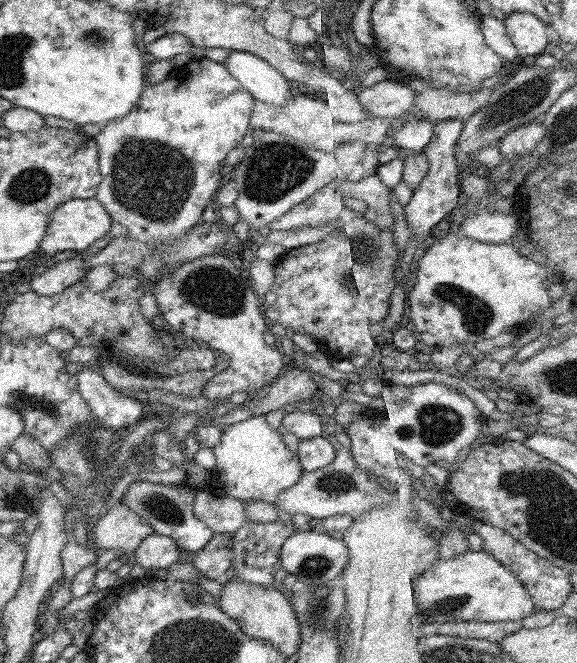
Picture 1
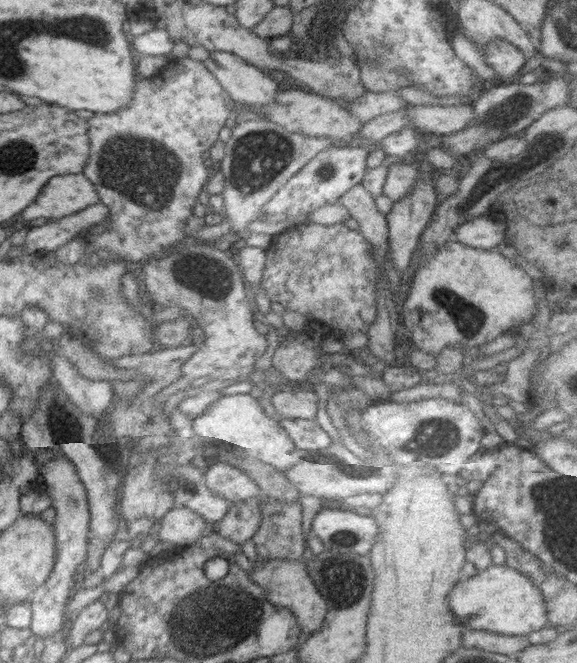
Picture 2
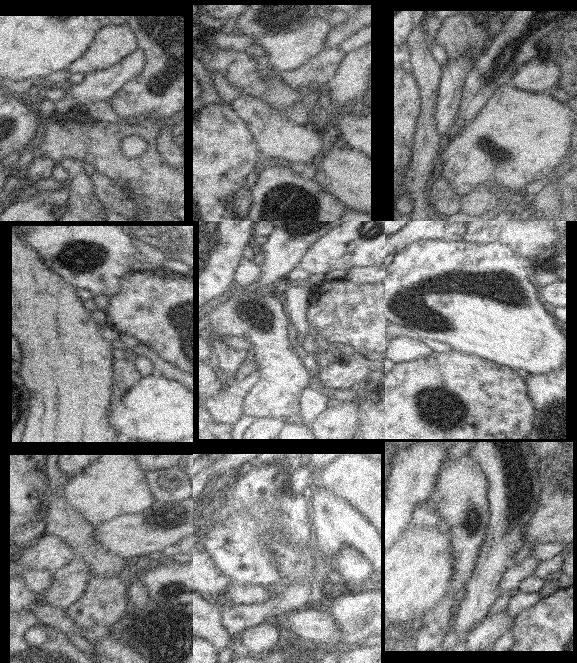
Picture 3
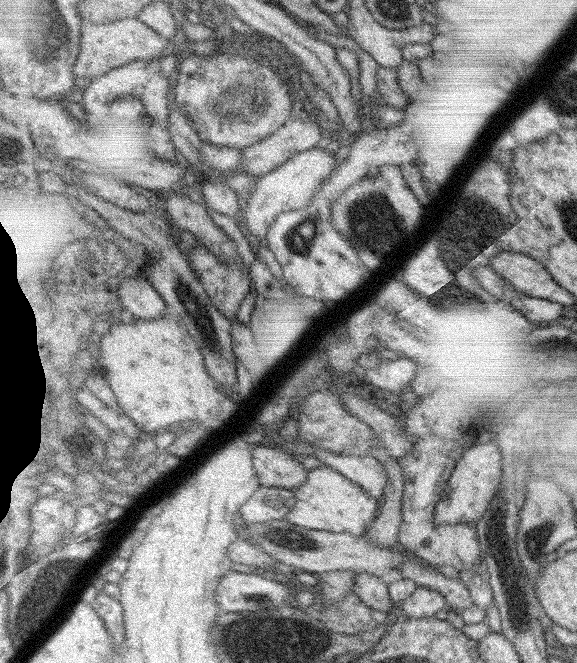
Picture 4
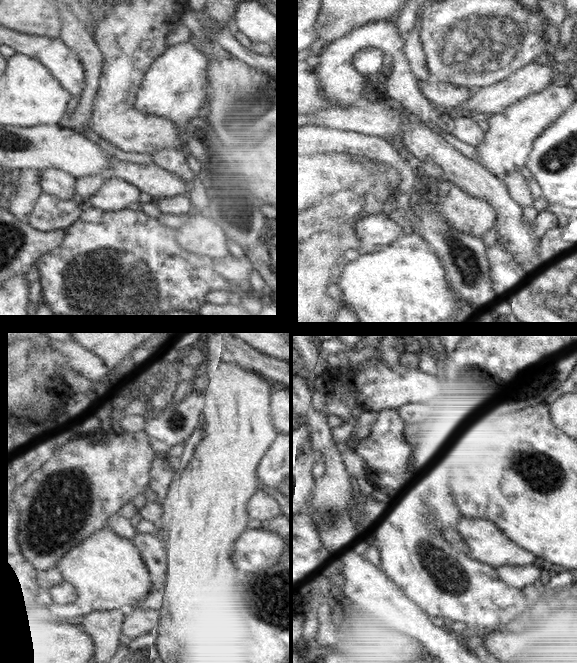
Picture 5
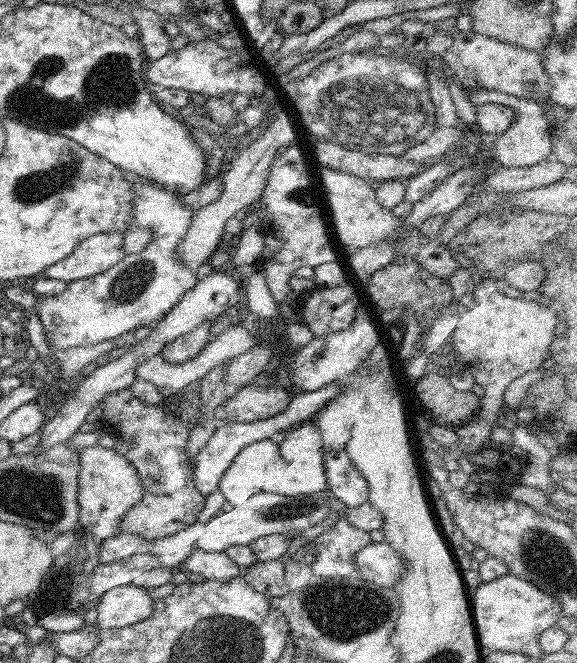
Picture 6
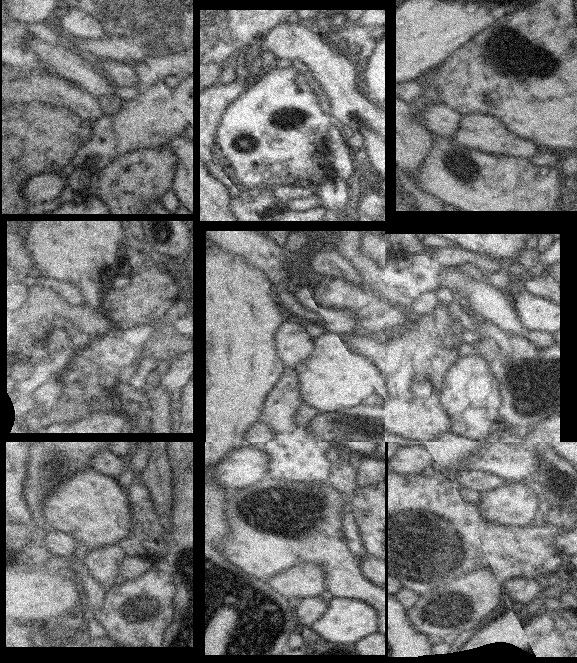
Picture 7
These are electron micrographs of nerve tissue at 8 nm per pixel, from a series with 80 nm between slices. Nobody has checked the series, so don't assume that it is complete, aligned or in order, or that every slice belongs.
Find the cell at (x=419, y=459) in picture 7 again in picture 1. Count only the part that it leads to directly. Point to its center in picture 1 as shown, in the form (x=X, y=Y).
(x=155, y=553)

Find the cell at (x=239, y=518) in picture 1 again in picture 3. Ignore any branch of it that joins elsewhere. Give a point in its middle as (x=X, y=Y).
(x=48, y=553)

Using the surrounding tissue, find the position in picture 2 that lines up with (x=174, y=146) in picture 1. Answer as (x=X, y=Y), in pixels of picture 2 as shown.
(x=158, y=136)

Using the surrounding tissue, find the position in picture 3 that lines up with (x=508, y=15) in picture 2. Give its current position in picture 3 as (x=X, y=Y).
(x=355, y=505)

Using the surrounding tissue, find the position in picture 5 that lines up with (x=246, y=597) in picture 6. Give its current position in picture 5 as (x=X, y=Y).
(x=78, y=232)

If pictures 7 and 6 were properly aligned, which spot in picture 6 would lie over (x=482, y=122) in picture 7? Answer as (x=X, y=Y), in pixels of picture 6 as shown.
(x=105, y=243)

